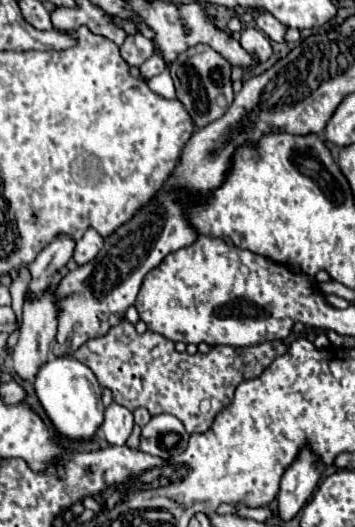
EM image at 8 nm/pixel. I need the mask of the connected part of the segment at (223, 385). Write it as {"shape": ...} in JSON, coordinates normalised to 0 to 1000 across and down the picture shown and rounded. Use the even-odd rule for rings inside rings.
{"shape":[[[355,603],[304,626],[304,634],[282,641],[254,641],[237,649],[214,668],[208,679],[231,683],[276,717],[282,732],[299,732],[315,740],[321,763],[355,770],[361,778],[383,778],[389,770],[406,770],[423,778],[428,789],[439,786],[485,786],[496,789],[530,824],[563,824],[580,820],[597,808],[603,789],[648,767],[665,732],[693,717],[670,698],[659,698],[659,683],[676,664],[699,664],[715,672],[727,691],[749,683],[772,683],[794,668],[806,668],[800,649],[738,649],[704,660],[659,660],[659,657],[597,657],[592,668],[569,672],[552,668],[546,676],[518,668],[496,668],[485,649],[462,638],[411,626],[406,634],[389,634],[377,615]],[[586,755],[597,763],[592,786],[563,786],[558,770],[563,763]]]}

